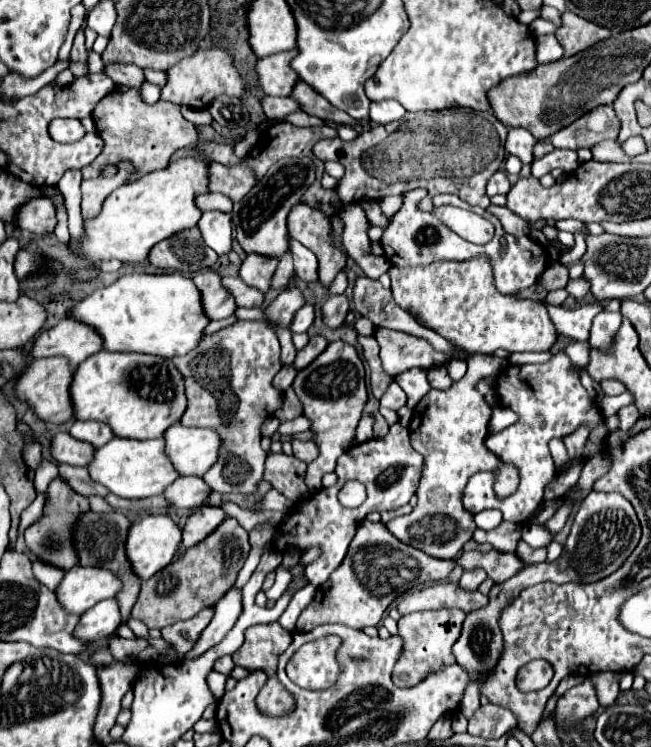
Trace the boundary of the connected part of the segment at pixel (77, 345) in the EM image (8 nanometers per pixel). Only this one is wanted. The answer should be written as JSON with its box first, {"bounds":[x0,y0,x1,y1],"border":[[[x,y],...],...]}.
{"bounds":[30,317,102,367],"border":[[[66,317],[56,327],[42,331],[30,349],[32,359],[40,357],[66,357],[70,367],[80,365],[86,357],[102,349],[98,333],[78,325],[78,321]]]}

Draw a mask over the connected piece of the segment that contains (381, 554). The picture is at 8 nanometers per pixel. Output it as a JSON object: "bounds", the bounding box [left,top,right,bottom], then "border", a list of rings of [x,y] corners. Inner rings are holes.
{"bounds":[296,521,454,633],"border":[[[362,521],[362,525],[358,527],[348,547],[348,553],[342,565],[330,575],[328,587],[324,587],[324,591],[320,587],[312,603],[300,613],[296,629],[302,633],[308,633],[314,627],[326,625],[326,623],[340,623],[340,625],[358,627],[358,629],[366,625],[378,625],[388,605],[400,593],[420,583],[442,581],[450,575],[452,569],[454,569],[454,561],[436,559],[436,557],[422,553],[420,549],[404,545],[382,523]],[[388,557],[392,557],[392,563],[386,563]],[[320,593],[324,593],[322,599],[320,599]]]}

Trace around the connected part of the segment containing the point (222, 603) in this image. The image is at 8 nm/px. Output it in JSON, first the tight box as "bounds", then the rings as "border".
{"bounds":[186,587,242,657],"border":[[[230,587],[224,593],[224,597],[216,603],[214,619],[202,631],[200,639],[196,641],[194,651],[190,655],[186,655],[186,657],[198,657],[200,653],[204,653],[206,649],[210,649],[212,645],[220,643],[224,639],[224,635],[234,627],[234,623],[238,621],[240,613],[242,613],[242,589]]]}

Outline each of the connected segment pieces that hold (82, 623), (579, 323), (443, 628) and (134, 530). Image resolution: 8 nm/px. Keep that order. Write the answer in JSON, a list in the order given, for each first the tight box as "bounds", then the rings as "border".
[{"bounds":[72,599,122,643],"border":[[[106,599],[102,603],[96,603],[94,607],[90,607],[88,611],[84,611],[80,615],[80,621],[74,627],[72,635],[80,641],[96,643],[100,639],[110,637],[120,623],[122,623],[122,619],[120,619],[116,601]]]},{"bounds":[544,301,602,341],"border":[[[544,301],[544,307],[550,313],[550,319],[554,327],[558,329],[560,335],[566,335],[574,341],[590,341],[590,327],[592,319],[602,311],[600,303],[590,303],[590,305],[580,305],[576,309],[564,309],[556,307]]]},{"bounds":[394,609,466,685],"border":[[[438,609],[438,611],[418,611],[404,615],[398,621],[398,633],[404,639],[404,653],[394,667],[394,683],[396,685],[416,685],[426,677],[426,673],[432,673],[434,669],[440,669],[442,665],[454,663],[452,645],[460,637],[462,621],[466,613],[462,609]]]},{"bounds":[126,515,182,581],"border":[[[148,515],[146,519],[132,523],[128,529],[128,541],[126,541],[126,557],[132,565],[132,571],[142,581],[150,579],[154,573],[158,573],[174,559],[180,541],[182,541],[180,527],[168,515]]]}]

